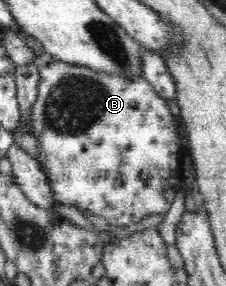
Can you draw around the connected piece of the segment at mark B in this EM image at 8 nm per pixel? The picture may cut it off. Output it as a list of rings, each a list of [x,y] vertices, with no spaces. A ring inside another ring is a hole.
[[[59,60],[41,65],[39,74],[38,94],[31,110],[28,111],[27,128],[29,134],[34,135],[39,141],[41,157],[38,160],[42,161],[43,165],[40,166],[47,175],[55,202],[73,205],[79,210],[90,210],[93,214],[105,218],[109,225],[114,226],[129,226],[135,224],[135,222],[141,222],[143,218],[150,214],[166,213],[174,203],[177,190],[181,188],[183,181],[182,163],[179,162],[179,150],[181,150],[183,142],[179,138],[179,133],[177,133],[174,114],[171,113],[166,101],[155,91],[155,87],[151,86],[151,83],[143,75],[139,79],[127,79],[125,75],[124,78],[121,78],[121,76],[113,76],[102,70],[93,70],[87,66],[72,65]]]

